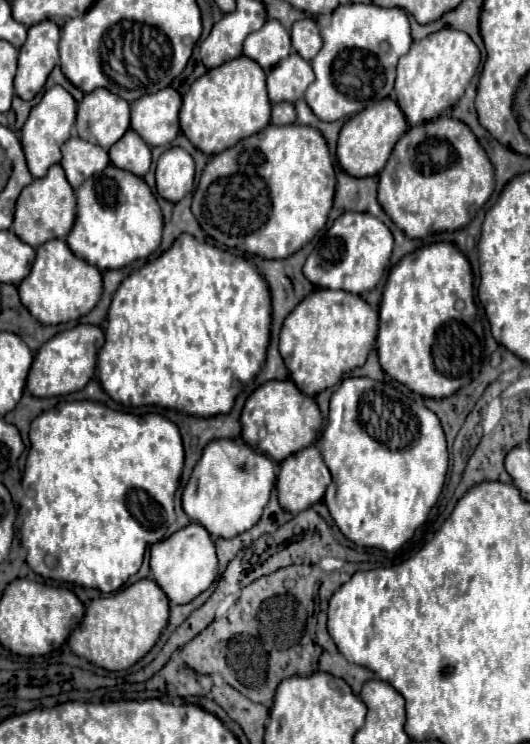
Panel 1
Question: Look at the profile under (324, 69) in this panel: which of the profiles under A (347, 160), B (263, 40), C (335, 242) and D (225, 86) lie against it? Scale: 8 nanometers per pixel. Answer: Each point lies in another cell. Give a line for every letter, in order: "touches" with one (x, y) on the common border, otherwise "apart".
A: touches (369, 106)
B: apart
C: apart
D: apart

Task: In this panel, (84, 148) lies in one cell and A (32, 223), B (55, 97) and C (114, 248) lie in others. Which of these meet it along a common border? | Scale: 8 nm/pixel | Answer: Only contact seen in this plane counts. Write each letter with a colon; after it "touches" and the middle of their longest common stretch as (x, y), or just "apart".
A: touches (65, 176)
B: touches (62, 145)
C: touches (93, 174)

